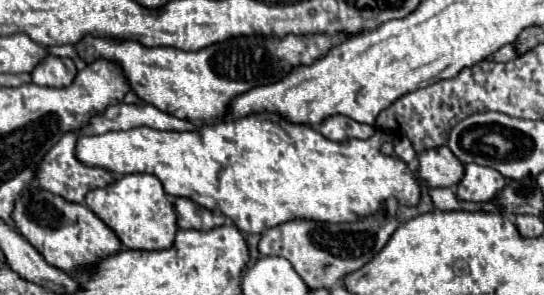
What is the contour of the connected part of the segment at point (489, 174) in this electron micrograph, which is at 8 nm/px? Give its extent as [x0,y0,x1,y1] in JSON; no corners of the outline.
[454,164,504,202]

